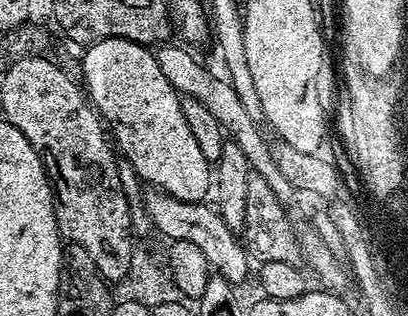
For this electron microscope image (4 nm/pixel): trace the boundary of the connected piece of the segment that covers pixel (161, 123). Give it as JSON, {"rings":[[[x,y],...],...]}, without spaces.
{"rings":[[[109,38],[97,41],[84,52],[87,53],[83,56],[81,84],[85,89],[85,96],[91,107],[105,121],[122,159],[132,164],[144,185],[185,202],[197,204],[206,201],[213,188],[212,161],[207,160],[197,147],[185,122],[185,114],[181,114],[180,95],[169,82],[169,78],[161,74],[161,66],[157,66],[154,51],[150,47],[134,44],[131,40]]]}

